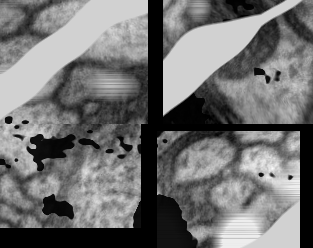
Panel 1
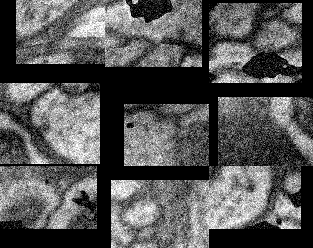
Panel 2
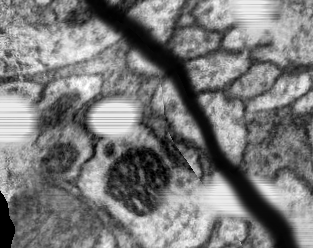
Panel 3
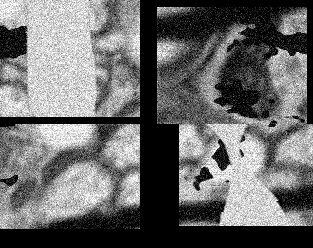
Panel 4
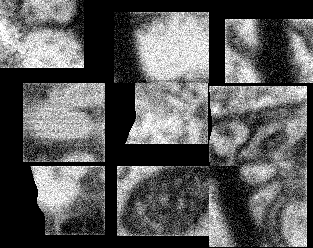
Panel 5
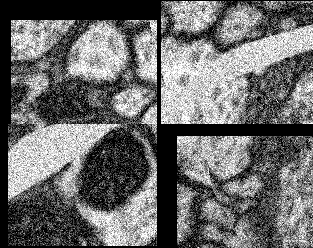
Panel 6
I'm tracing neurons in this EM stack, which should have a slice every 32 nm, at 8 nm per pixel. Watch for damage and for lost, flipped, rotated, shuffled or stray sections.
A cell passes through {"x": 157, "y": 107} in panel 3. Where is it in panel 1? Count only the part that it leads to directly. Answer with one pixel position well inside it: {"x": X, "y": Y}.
{"x": 228, "y": 196}

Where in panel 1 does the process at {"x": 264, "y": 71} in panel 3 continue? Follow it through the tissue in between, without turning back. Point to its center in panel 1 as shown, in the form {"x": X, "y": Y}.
{"x": 85, "y": 82}

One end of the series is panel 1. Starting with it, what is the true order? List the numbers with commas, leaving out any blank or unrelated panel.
1, 6, 4, 5, 2, 3

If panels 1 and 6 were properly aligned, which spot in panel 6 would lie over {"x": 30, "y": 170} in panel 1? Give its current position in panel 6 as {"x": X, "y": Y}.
{"x": 229, "y": 175}

